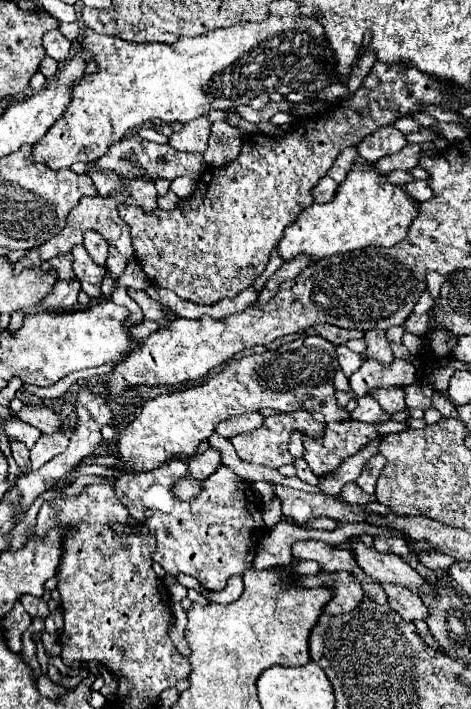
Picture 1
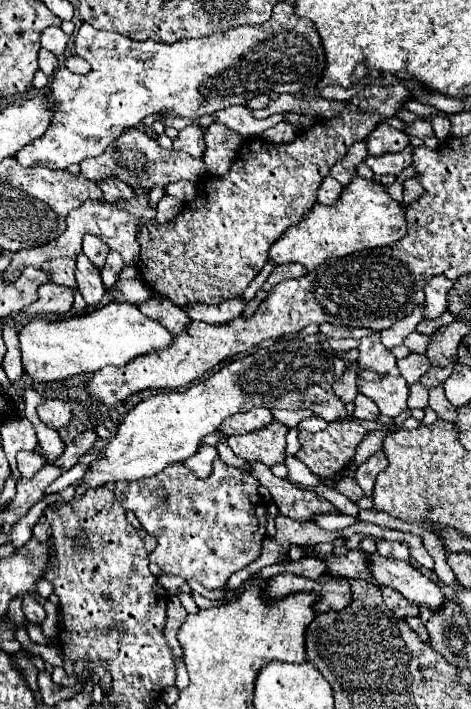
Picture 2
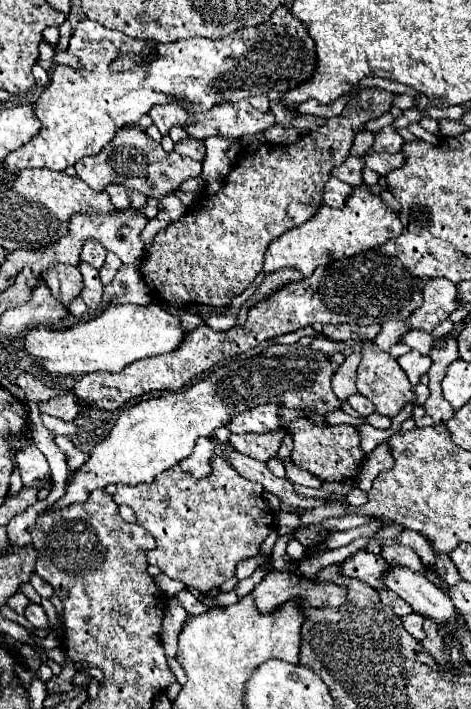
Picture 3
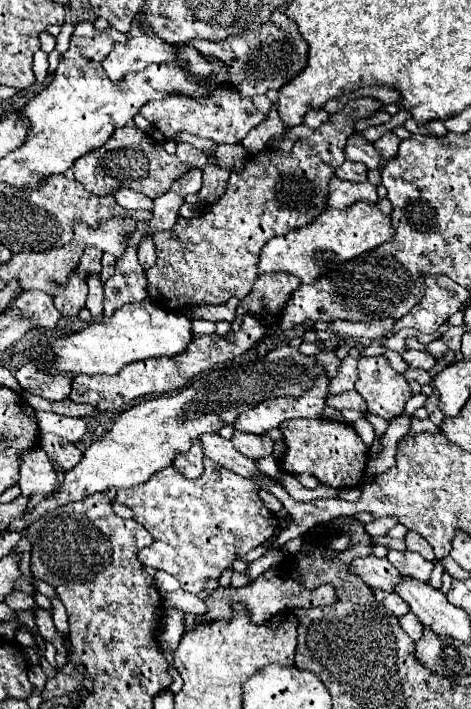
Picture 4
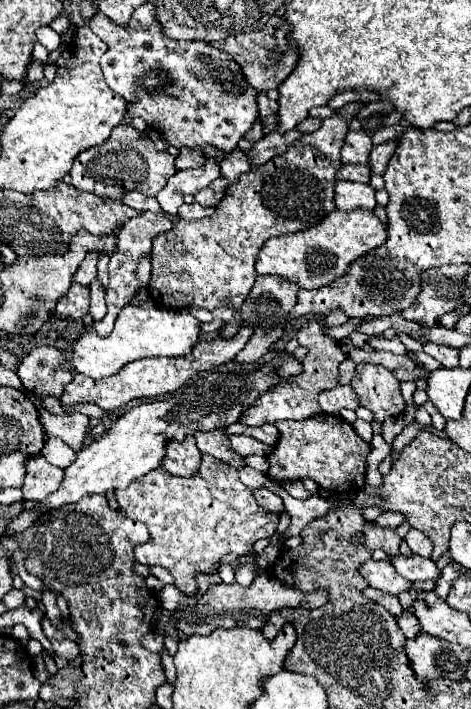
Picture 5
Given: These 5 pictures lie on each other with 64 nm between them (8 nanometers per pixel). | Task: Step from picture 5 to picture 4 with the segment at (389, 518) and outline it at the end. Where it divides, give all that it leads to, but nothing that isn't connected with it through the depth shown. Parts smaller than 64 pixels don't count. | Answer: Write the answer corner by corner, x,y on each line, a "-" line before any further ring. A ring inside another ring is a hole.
382,516
382,518
374,518
370,524
366,524
366,532
370,536
384,536
388,530
392,530
398,524
396,516

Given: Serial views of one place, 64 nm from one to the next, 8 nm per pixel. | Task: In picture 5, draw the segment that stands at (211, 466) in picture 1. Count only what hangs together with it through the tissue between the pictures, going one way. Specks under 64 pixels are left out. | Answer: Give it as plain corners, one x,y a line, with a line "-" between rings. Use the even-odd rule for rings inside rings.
186,436
182,442
166,442
166,454
160,464
162,470
168,470
176,476
192,476
200,466
200,450
196,448
194,436

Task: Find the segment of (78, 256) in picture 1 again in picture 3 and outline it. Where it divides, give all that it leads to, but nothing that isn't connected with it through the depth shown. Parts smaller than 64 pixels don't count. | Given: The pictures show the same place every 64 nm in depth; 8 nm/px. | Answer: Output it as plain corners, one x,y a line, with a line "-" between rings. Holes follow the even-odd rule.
80,264
78,266
84,278
84,292
82,292
82,300
86,302
90,312
100,312
102,310
102,282
100,282
100,274
98,270
94,270
88,264

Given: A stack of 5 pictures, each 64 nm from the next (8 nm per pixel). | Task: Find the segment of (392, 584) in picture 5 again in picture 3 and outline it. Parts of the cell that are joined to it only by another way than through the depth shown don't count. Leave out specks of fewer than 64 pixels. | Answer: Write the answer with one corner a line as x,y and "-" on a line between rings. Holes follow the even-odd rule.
360,550
342,562
342,574
344,576
358,578
378,592
386,588
382,578
388,574
388,570
390,570
390,564
382,556
370,554
366,550

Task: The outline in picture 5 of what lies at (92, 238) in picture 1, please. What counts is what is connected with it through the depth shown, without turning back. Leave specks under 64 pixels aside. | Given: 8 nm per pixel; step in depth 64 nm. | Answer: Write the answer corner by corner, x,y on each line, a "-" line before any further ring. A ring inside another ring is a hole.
88,252
84,262
80,262
76,274
72,276
72,282
80,284
80,286
90,286
90,282
96,278
96,262
98,262
98,254

